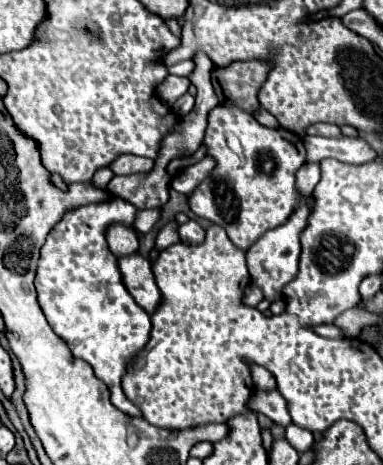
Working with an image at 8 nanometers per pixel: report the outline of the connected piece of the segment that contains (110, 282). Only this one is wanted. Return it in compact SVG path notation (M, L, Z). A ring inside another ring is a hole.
M119 197L107 203L91 203L75 211L69 211L63 217L63 221L57 223L47 235L47 241L41 247L41 257L37 261L37 275L35 275L35 289L39 295L39 305L51 329L67 343L67 347L71 349L75 357L85 359L93 367L95 375L103 383L107 383L111 391L111 403L129 417L141 417L141 411L125 397L121 389L121 377L131 357L137 355L137 351L141 351L145 343L149 341L151 315L145 309L141 309L135 303L135 299L129 295L129 291L125 289L121 273L117 269L117 257L107 247L105 229L109 223L127 223L127 227L133 227L135 213L137 209Z

